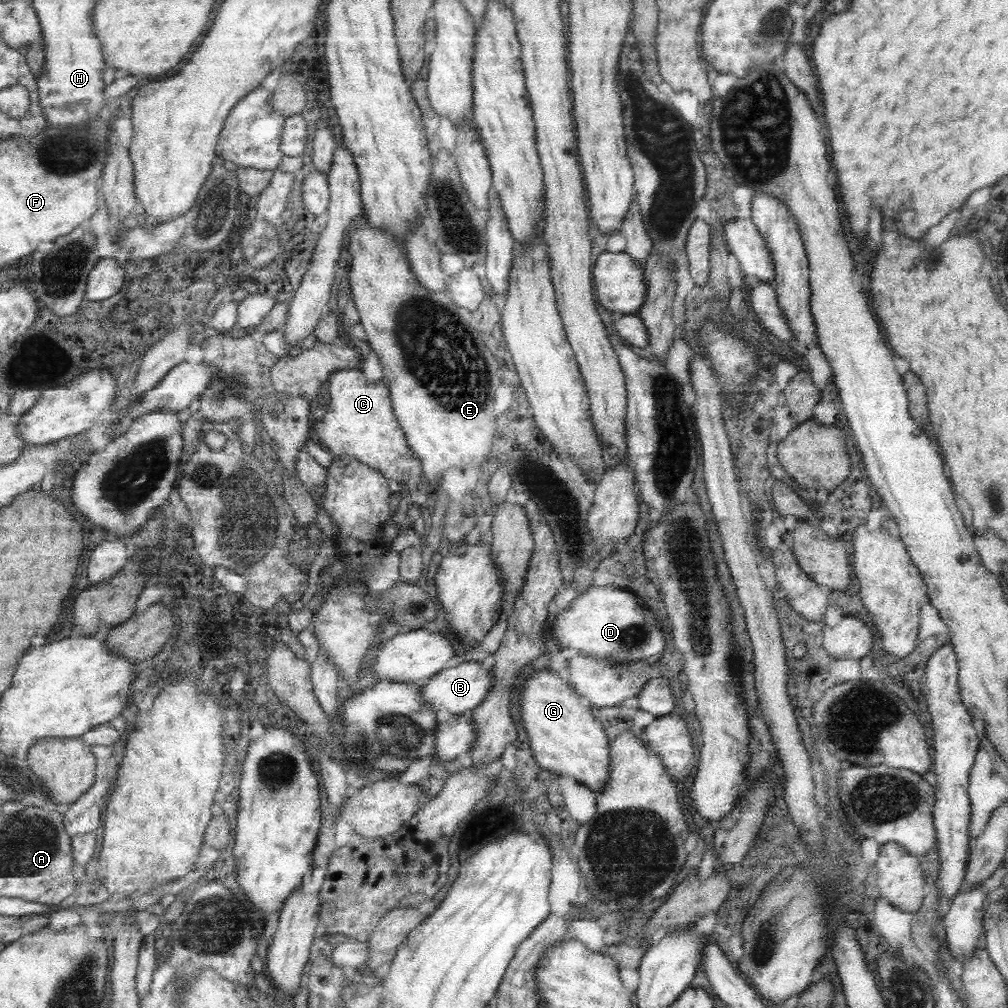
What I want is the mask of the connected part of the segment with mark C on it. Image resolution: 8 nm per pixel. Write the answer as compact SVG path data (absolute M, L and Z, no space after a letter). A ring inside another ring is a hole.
M363 369L341 370L329 380L331 403L327 413L315 420L314 438L334 457L354 456L384 472L389 480L406 484L425 474L423 462L410 446L407 432L394 411L393 393L385 380L370 382Z

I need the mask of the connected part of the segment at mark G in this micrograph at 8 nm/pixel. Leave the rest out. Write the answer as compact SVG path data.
M548 669L530 674L520 691L520 714L532 757L542 771L570 776L600 794L610 778L610 746L600 721L568 681Z

